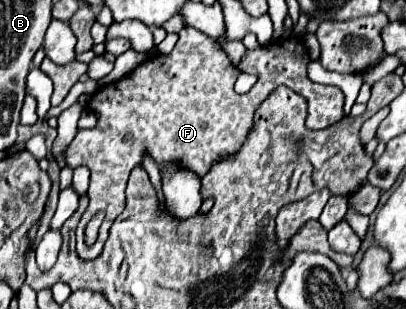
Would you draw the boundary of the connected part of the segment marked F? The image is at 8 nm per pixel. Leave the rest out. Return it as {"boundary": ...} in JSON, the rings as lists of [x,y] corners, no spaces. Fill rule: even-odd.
{"boundary":[[[184,27],[179,32],[179,42],[171,54],[153,54],[129,76],[95,92],[89,108],[99,116],[97,126],[78,129],[69,148],[65,162],[71,168],[85,164],[91,170],[89,208],[77,226],[77,254],[81,258],[97,258],[107,240],[113,220],[125,207],[125,187],[129,172],[141,164],[143,150],[147,150],[157,164],[167,160],[181,160],[185,168],[195,172],[209,172],[209,168],[225,154],[237,152],[247,132],[253,126],[255,108],[277,88],[289,86],[307,98],[309,116],[307,128],[321,130],[341,120],[343,92],[337,86],[321,86],[309,80],[307,64],[309,54],[300,36],[290,36],[267,44],[265,48],[249,50],[241,62],[241,70],[255,74],[259,80],[247,94],[233,90],[233,68],[227,54],[215,46],[215,40],[202,32]],[[105,212],[95,244],[85,244],[85,224],[97,214]]]}

